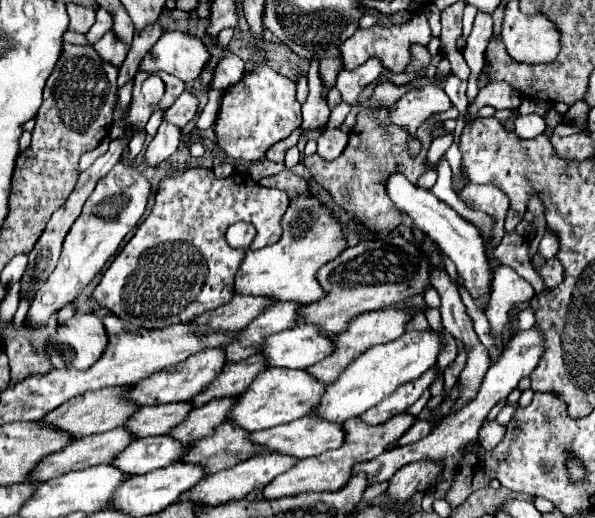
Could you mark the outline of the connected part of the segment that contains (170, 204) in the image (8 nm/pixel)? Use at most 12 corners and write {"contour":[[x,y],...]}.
{"contour":[[190,168],[94,288],[162,328],[234,298],[250,250],[282,236],[290,204],[248,174]]}

